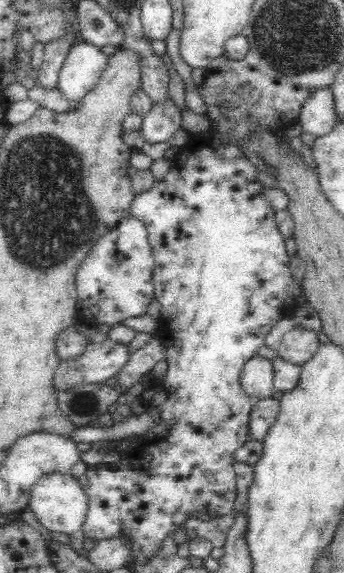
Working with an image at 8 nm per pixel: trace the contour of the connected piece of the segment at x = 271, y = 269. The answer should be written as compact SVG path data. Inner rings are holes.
M211 122L211 128L205 132L199 132L197 134L188 133L188 139L186 143L178 147L177 156L175 156L175 160L171 162L170 169L168 172L164 175L162 180L156 181L156 183L151 186L151 188L148 188L145 190L145 192L141 192L141 194L135 194L135 200L132 202L132 206L129 210L129 213L131 213L131 217L134 217L135 219L138 219L145 225L146 229L148 230L148 240L149 240L149 247L152 250L153 258L155 260L155 271L153 272L153 283L155 283L154 286L154 298L161 304L160 309L160 321L157 322L157 328L156 333L158 334L159 341L165 346L165 361L167 362L167 372L165 372L165 376L161 376L160 378L155 377L152 380L153 384L153 398L148 401L143 400L143 403L145 403L145 411L147 407L150 407L151 405L159 405L159 409L161 409L161 422L155 426L155 428L151 428L147 434L143 434L143 438L137 438L135 440L135 444L125 452L125 454L119 455L121 458L123 458L123 464L121 464L121 468L119 470L115 470L115 474L113 472L85 472L85 475L79 476L77 478L78 483L81 485L81 488L83 489L83 492L86 494L86 497L88 498L88 512L87 516L85 518L85 522L81 528L80 536L82 538L95 538L95 540L101 540L101 539L108 539L112 536L117 535L123 535L123 537L129 539L130 542L130 550L131 555L135 554L135 556L147 556L153 548L157 548L159 544L163 542L163 539L173 528L177 528L185 518L185 512L195 512L195 510L201 510L201 508L205 508L205 510L209 510L211 514L218 515L218 516L225 516L225 514L229 514L229 512L233 512L233 506L235 506L235 500L236 500L236 473L233 468L233 465L235 464L233 460L232 452L237 450L245 441L248 440L248 428L249 428L249 417L250 412L252 409L253 399L245 394L244 390L241 386L240 376L243 372L244 364L251 358L252 356L256 355L256 350L261 348L261 346L265 345L265 336L269 335L269 332L273 329L274 324L277 324L278 320L281 320L283 318L289 317L290 315L294 314L294 311L299 306L298 298L302 294L302 283L299 283L294 280L293 274L291 273L291 270L289 269L289 261L290 256L287 252L287 248L285 247L286 239L284 238L283 234L279 231L279 226L277 226L277 220L276 220L276 209L273 208L271 205L271 202L268 200L267 196L265 196L265 185L263 185L263 182L260 178L260 171L257 169L257 165L255 165L252 161L249 160L249 155L245 153L245 150L243 149L244 144L249 144L249 149L256 152L254 148L252 148L253 143L253 137L251 137L251 134L247 135L246 137L237 137L236 139L233 138L233 134L229 134L229 131L219 131L217 130L217 127L212 126Z

